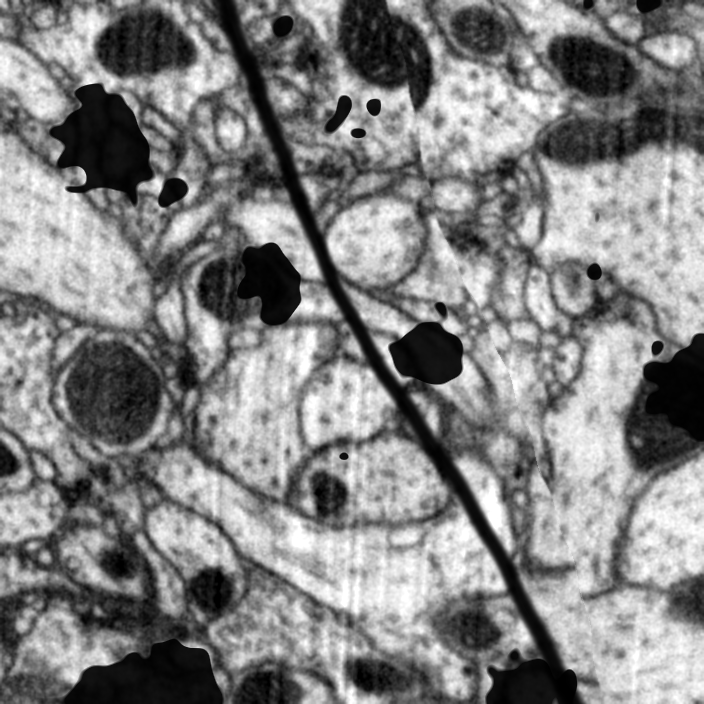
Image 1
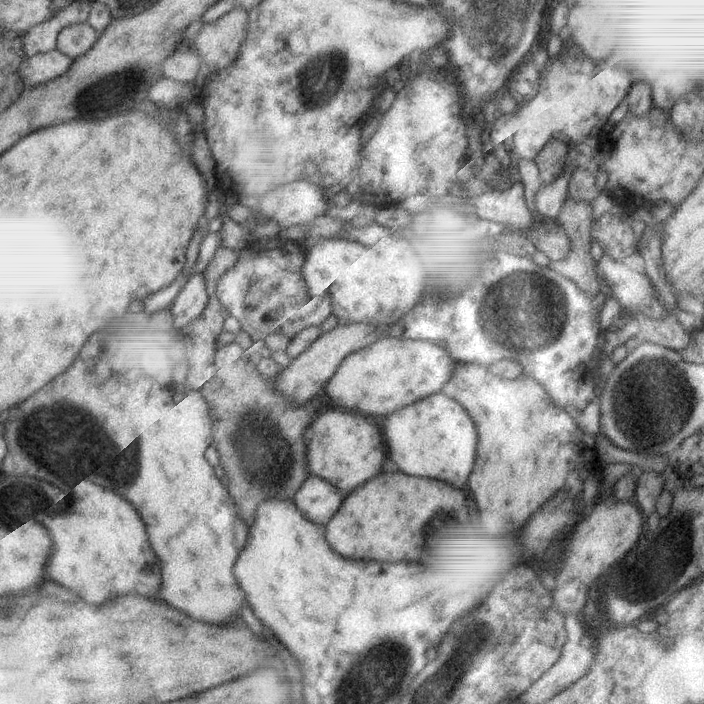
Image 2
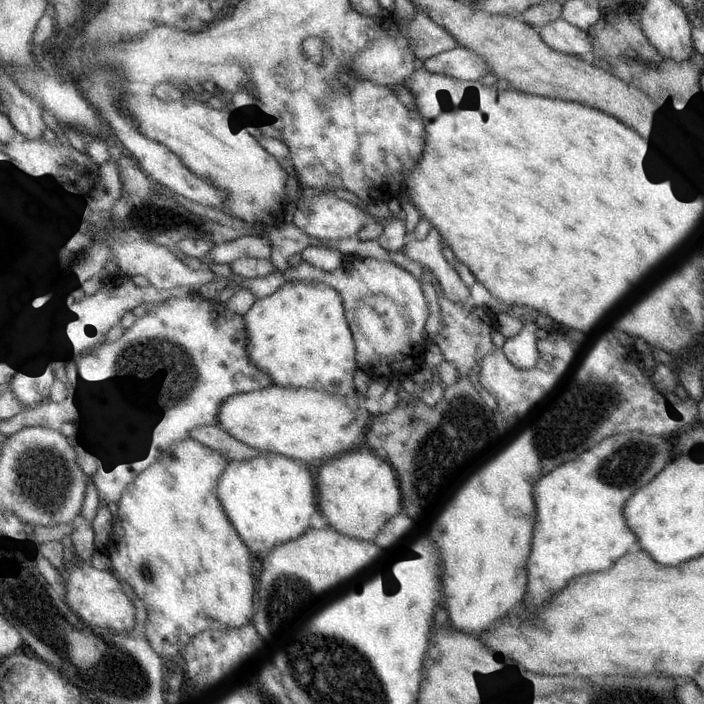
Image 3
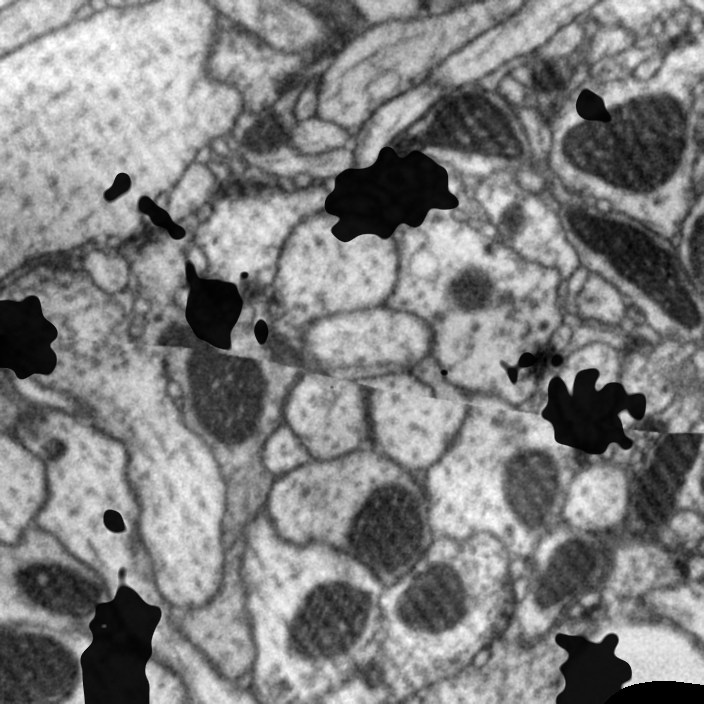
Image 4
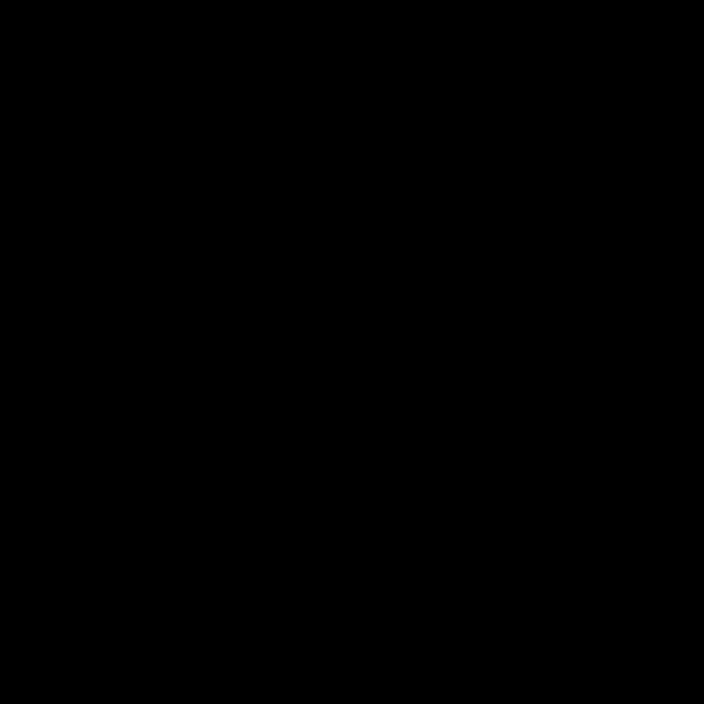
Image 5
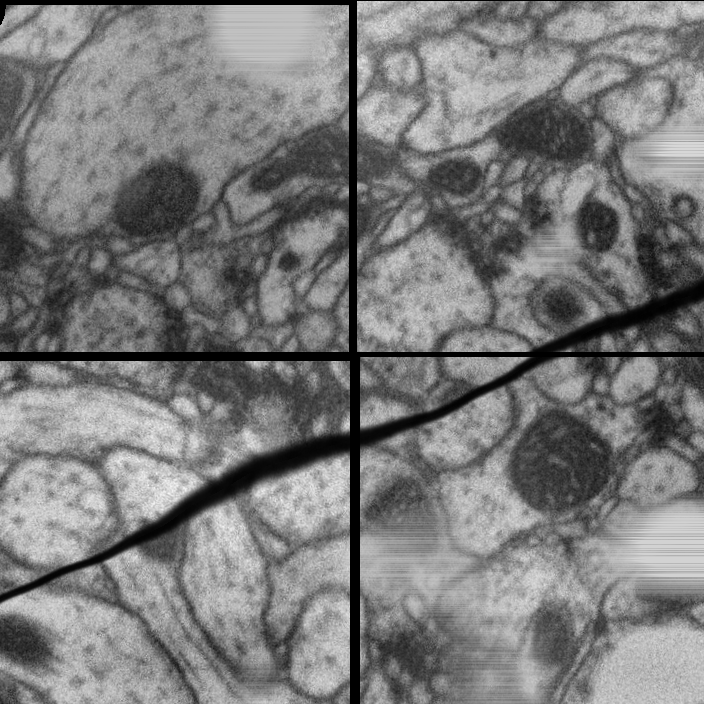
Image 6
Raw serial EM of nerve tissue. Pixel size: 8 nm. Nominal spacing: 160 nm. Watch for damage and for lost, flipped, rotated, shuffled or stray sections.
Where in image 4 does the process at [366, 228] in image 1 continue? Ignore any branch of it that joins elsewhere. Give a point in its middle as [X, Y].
[333, 263]

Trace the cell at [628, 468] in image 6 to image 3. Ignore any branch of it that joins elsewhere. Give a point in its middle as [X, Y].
[98, 599]

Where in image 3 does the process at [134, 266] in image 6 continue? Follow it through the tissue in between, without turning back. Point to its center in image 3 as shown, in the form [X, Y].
[521, 351]

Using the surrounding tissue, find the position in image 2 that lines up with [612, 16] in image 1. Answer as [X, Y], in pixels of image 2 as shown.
[96, 38]

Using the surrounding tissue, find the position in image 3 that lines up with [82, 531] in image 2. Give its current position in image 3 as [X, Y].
[613, 499]

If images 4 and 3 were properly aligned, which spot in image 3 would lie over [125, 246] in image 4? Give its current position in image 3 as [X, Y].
[500, 319]

